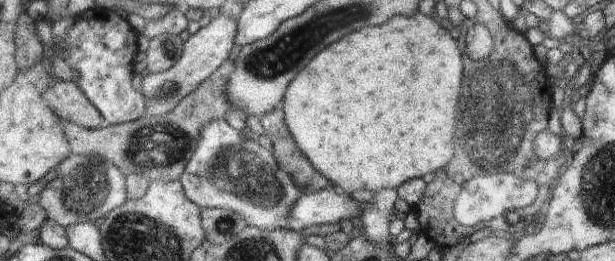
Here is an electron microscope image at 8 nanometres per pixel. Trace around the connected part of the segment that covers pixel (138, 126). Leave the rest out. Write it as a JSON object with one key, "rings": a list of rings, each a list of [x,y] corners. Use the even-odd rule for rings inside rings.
{"rings":[[[226,61],[202,86],[191,95],[188,95],[178,108],[170,114],[164,116],[154,116],[153,114],[144,115],[136,121],[109,125],[106,128],[89,129],[67,121],[65,131],[73,147],[73,154],[80,156],[99,156],[104,157],[108,163],[112,161],[117,167],[117,171],[124,173],[126,177],[130,174],[142,174],[150,182],[174,182],[181,181],[185,177],[186,169],[193,157],[199,130],[211,123],[213,120],[224,120],[226,115],[233,109],[238,109],[229,99],[229,78],[237,69],[236,61]]]}

